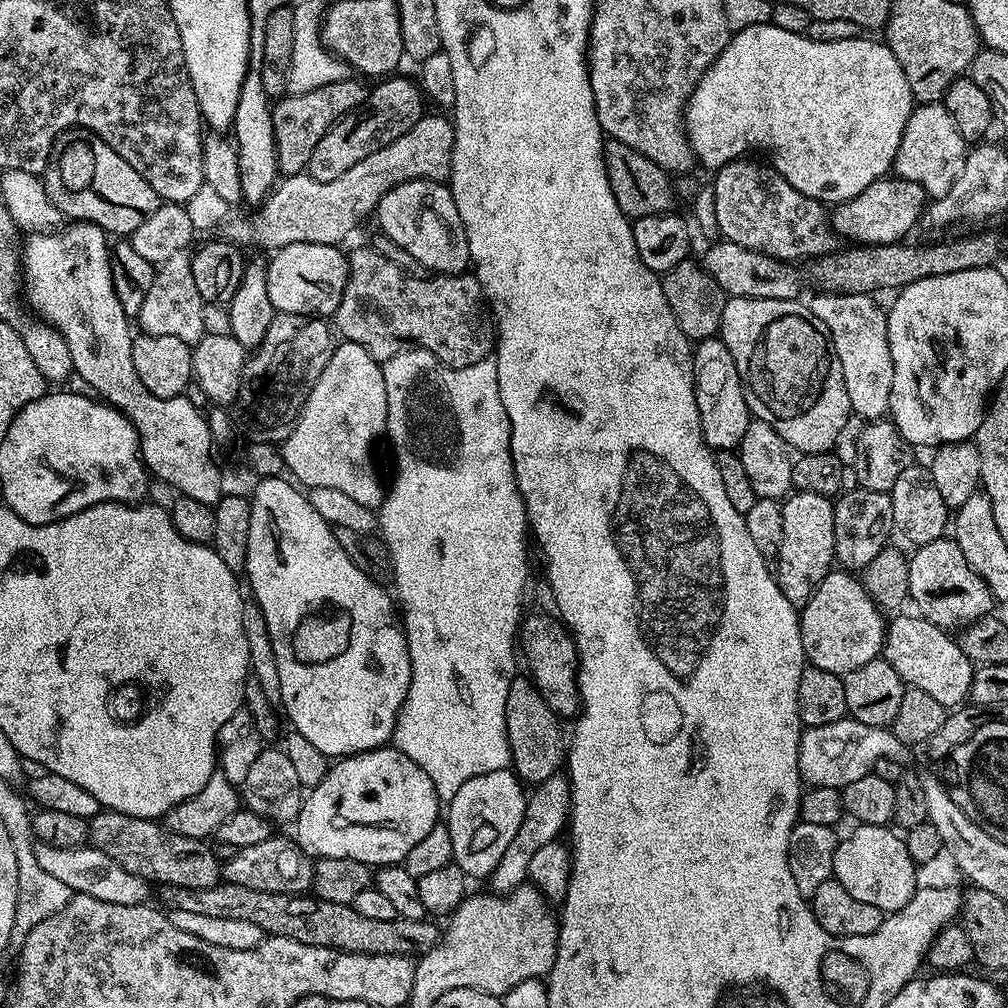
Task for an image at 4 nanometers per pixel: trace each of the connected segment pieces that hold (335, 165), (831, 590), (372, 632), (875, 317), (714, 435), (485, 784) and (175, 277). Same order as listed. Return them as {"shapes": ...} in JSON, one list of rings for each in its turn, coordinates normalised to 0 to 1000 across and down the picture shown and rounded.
{"shapes":[[[[390,73],[378,78],[374,87],[366,90],[363,101],[355,105],[350,111],[344,111],[330,123],[328,129],[312,145],[312,153],[308,153],[308,161],[304,168],[305,174],[315,181],[331,181],[331,177],[343,173],[347,165],[355,165],[359,157],[371,153],[371,149],[379,149],[379,145],[387,145],[391,137],[399,137],[411,121],[415,121],[422,114],[423,96],[417,90],[416,82],[412,78],[404,79],[398,73]]],[[[826,565],[820,567],[815,573],[815,577],[808,580],[804,593],[793,604],[793,608],[796,645],[799,656],[805,662],[812,665],[823,665],[823,669],[835,673],[839,669],[843,669],[843,665],[851,665],[851,661],[859,661],[859,657],[870,654],[877,646],[878,608],[865,595],[854,576],[844,566]]],[[[270,474],[266,476],[266,485],[264,487],[264,503],[260,506],[260,514],[258,516],[254,516],[250,520],[250,526],[246,533],[246,545],[244,546],[244,558],[242,559],[242,567],[244,568],[244,572],[246,571],[246,579],[250,582],[250,587],[248,587],[249,594],[254,596],[254,600],[258,602],[260,605],[260,613],[264,617],[264,623],[267,625],[267,635],[268,640],[271,641],[272,645],[272,654],[275,657],[276,663],[276,674],[279,678],[279,699],[281,709],[284,711],[286,709],[286,714],[290,717],[289,721],[296,728],[300,728],[300,732],[304,732],[304,736],[308,736],[308,740],[315,740],[315,744],[319,744],[319,748],[326,752],[340,752],[342,750],[353,750],[356,746],[366,746],[367,744],[371,744],[372,742],[382,741],[389,733],[389,725],[391,724],[391,720],[393,719],[393,713],[395,712],[395,708],[397,707],[396,702],[401,699],[401,693],[403,692],[403,688],[407,685],[407,649],[405,648],[405,638],[403,637],[403,633],[401,632],[400,622],[395,618],[395,603],[391,598],[390,592],[388,590],[385,591],[381,588],[381,583],[377,579],[372,579],[373,575],[370,574],[368,570],[361,566],[360,563],[357,563],[351,559],[349,555],[345,553],[343,550],[343,546],[339,546],[339,542],[330,534],[331,525],[328,520],[323,518],[323,514],[319,514],[318,512],[313,511],[310,507],[310,503],[308,502],[308,498],[303,492],[301,487],[294,488],[295,481],[290,478],[285,478],[286,480],[278,480],[277,475]]],[[[821,290],[804,298],[808,315],[813,315],[819,323],[835,359],[835,375],[839,375],[839,391],[843,391],[843,403],[850,414],[858,413],[858,418],[872,417],[881,409],[883,383],[887,383],[887,355],[883,355],[881,338],[881,312],[868,302],[861,292],[839,292]]],[[[713,335],[693,338],[687,347],[687,374],[690,384],[692,415],[696,423],[698,438],[707,446],[730,446],[740,431],[744,416],[738,385],[734,381],[732,363],[724,355],[724,347]]],[[[504,762],[490,764],[486,768],[474,768],[466,772],[466,776],[458,776],[454,788],[443,795],[442,816],[446,823],[446,835],[450,835],[449,854],[460,864],[461,869],[487,870],[494,855],[498,855],[498,847],[502,847],[502,839],[506,839],[510,827],[514,827],[514,819],[518,819],[523,799],[521,779]]],[[[186,249],[178,250],[155,266],[149,288],[145,288],[145,296],[141,296],[138,328],[149,333],[169,331],[169,335],[181,335],[181,339],[192,343],[203,333],[200,323],[202,304],[202,297],[196,292],[196,284],[192,284],[189,253]]]]}

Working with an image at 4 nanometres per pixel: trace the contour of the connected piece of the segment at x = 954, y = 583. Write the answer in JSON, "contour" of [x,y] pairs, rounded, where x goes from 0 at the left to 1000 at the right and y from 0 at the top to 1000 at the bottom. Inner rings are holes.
{"contour":[[[934,534],[914,540],[904,549],[902,562],[902,585],[904,598],[909,598],[908,606],[924,619],[938,625],[955,624],[985,606],[984,586],[976,574],[958,558],[958,550],[948,541],[947,535]]]}

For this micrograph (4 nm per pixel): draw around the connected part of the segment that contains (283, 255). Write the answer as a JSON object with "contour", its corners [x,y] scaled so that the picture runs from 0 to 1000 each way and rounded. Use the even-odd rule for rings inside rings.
{"contour":[[[296,240],[283,246],[273,247],[269,251],[270,259],[265,259],[264,262],[266,267],[266,271],[264,272],[264,292],[268,292],[268,300],[271,307],[278,312],[287,310],[288,312],[296,312],[297,313],[313,313],[314,315],[325,315],[332,312],[339,300],[339,292],[343,288],[343,280],[345,279],[345,254],[342,251],[337,251],[337,249],[338,247],[331,242],[309,242],[308,240]]]}

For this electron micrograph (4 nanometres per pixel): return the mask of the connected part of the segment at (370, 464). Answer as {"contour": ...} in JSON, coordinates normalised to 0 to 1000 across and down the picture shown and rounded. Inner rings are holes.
{"contour":[[[351,339],[334,340],[323,367],[308,387],[292,427],[280,441],[282,462],[289,475],[303,485],[327,482],[351,494],[355,502],[376,505],[381,499],[382,477],[377,477],[369,447],[385,427],[383,379],[378,358]]]}

